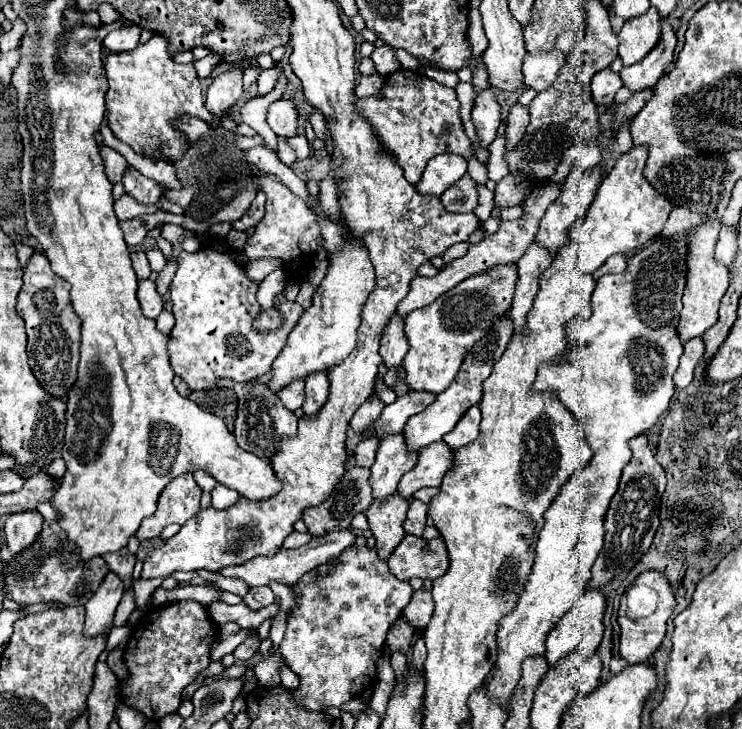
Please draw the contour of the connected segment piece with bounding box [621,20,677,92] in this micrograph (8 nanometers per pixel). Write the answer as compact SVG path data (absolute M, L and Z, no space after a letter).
M661 20L661 38L651 54L647 54L635 66L627 66L621 70L621 80L631 92L639 92L645 88L653 88L657 80L665 74L667 66L673 60L677 38L669 20Z

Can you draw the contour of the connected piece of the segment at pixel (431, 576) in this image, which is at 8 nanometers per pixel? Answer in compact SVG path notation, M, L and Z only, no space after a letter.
M407 534L389 558L389 570L401 578L435 580L449 568L449 554L443 538L423 540L421 536Z

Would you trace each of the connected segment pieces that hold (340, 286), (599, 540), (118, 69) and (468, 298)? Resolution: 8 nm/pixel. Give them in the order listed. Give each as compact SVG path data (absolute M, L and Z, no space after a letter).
M347 234L347 244L343 246L343 250L329 258L327 276L315 290L311 308L305 310L299 324L291 330L285 348L271 364L271 378L267 382L267 388L279 394L279 390L283 390L287 384L295 380L305 380L315 372L327 372L331 366L347 358L357 342L355 332L361 320L359 312L373 286L375 286L375 272L369 254L357 240L353 240Z
M657 236L651 246L639 250L627 258L627 268L619 274L605 274L597 280L591 306L593 316L589 320L571 320L567 324L567 338L571 348L559 364L543 364L535 378L535 390L553 390L557 398L573 412L575 418L583 420L587 426L589 444L593 450L591 462L573 474L545 512L545 526L539 532L539 542L535 548L535 564L527 578L527 584L515 604L515 608L499 620L497 630L497 660L487 682L487 696L495 700L505 712L509 712L509 700L515 694L521 676L521 664L525 658L535 658L545 654L545 640L551 628L561 620L561 616L573 608L573 604L583 596L587 582L591 580L591 566L603 546L603 518L611 496L617 490L621 470L631 458L627 442L643 432L647 432L657 418L667 410L675 384L673 374L679 366L683 354L683 344L677 336L677 322L681 312L681 296L687 284L687 238L681 240Z
M155 34L133 52L109 54L103 68L109 82L105 102L113 134L145 158L179 162L189 148L189 140L173 126L173 122L183 114L207 116L207 122L213 118L203 106L201 84L193 64L175 64L169 56L167 38L163 34Z
M517 264L491 268L479 276L469 276L451 288L447 296L441 296L427 308L419 308L407 316L405 338L409 342L409 352L403 360L403 370L411 390L427 390L439 394L455 380L461 362L473 344L491 330L495 320L509 312L517 278Z

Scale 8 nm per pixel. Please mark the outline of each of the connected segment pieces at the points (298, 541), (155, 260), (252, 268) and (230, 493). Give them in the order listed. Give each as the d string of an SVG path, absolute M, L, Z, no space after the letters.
M294 531L283 542L283 548L295 549L311 541L312 536L308 533Z
M149 250L147 252L147 260L149 260L149 264L151 264L151 268L155 270L155 272L161 272L163 268L165 268L165 256L161 254L161 250Z
M253 260L246 265L245 271L253 282L261 282L279 264L279 260Z
M217 484L215 490L211 492L211 498L213 498L211 506L217 508L217 510L221 510L221 508L229 508L231 504L235 504L239 500L239 494L235 490L229 490L229 488Z

